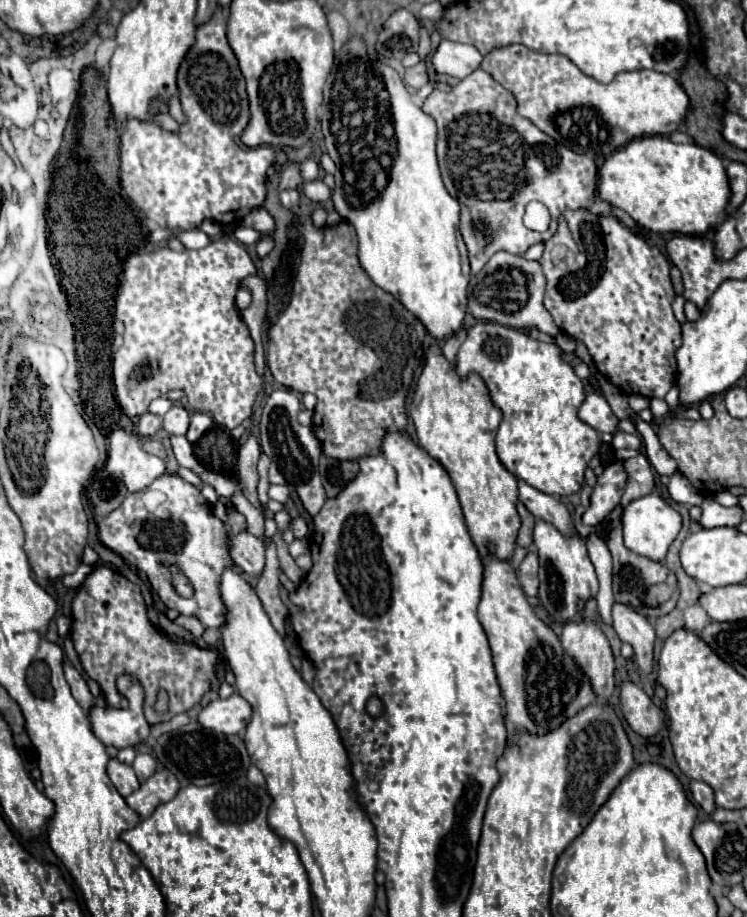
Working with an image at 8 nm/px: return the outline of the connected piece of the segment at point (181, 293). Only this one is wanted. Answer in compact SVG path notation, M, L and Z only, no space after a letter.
M230 237L216 239L198 251L172 251L168 247L148 251L147 248L144 246L124 263L124 281L116 297L116 319L122 319L126 325L124 345L116 351L112 367L116 401L128 417L140 417L148 411L150 401L160 395L158 385L164 385L168 391L184 391L194 411L210 411L216 423L234 429L252 415L252 405L262 385L262 379L254 371L254 343L234 301L242 279L258 273L256 265L244 245Z

